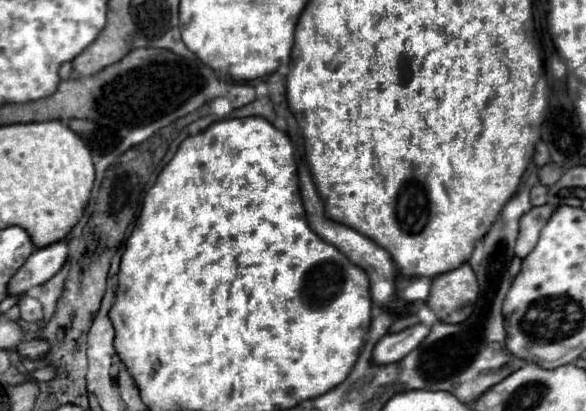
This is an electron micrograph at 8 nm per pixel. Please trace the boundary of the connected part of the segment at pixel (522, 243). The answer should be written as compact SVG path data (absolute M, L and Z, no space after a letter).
M541 205L541 207L533 207L531 211L527 211L521 217L519 239L517 239L517 245L515 245L515 255L517 257L523 259L535 247L535 243L539 239L539 231L549 221L553 209L555 209L555 205Z

